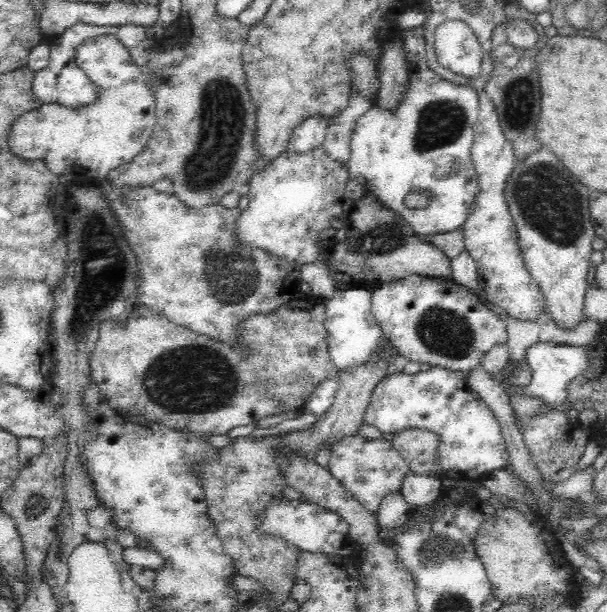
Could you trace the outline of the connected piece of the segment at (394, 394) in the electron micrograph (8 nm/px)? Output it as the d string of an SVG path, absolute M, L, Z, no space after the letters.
M432 366L428 371L420 371L414 375L402 372L385 376L378 381L371 393L364 423L378 427L382 434L395 434L410 428L435 433L439 437L436 466L441 469L443 475L454 480L478 482L482 474L509 466L509 453L495 413L487 407L476 392L468 388L467 383L464 383L466 375L468 372L465 371L452 371L448 368Z

